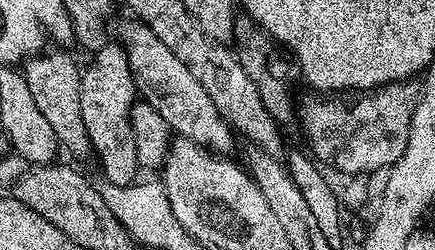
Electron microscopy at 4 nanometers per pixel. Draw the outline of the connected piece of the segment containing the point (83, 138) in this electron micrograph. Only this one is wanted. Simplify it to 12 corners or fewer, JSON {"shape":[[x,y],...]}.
{"shape":[[64,49],[30,57],[27,88],[58,143],[90,157],[82,67]]}

